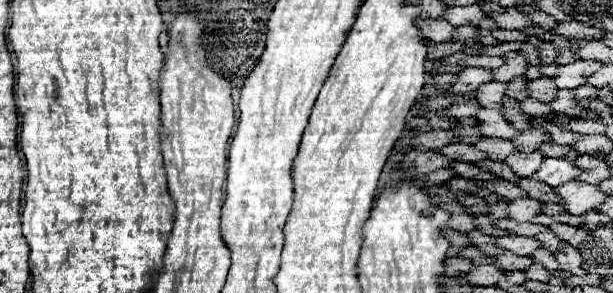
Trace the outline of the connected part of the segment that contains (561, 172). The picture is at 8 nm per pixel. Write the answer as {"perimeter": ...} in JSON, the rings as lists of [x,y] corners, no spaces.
{"perimeter":[[[545,159],[541,167],[535,171],[537,179],[547,183],[549,187],[565,185],[567,181],[573,181],[581,173],[583,173],[581,169],[577,169],[571,161],[565,161],[565,159]]]}

